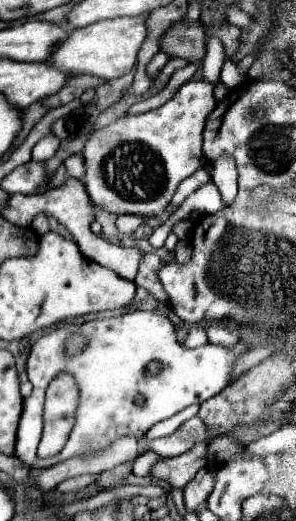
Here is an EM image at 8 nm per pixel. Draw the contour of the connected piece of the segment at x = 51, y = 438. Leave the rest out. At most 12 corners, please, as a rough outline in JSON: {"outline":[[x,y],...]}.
{"outline":[[59,373],[45,401],[39,457],[57,455],[79,407],[71,373]]}

